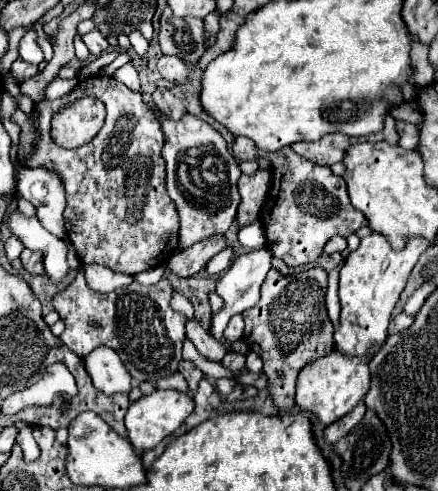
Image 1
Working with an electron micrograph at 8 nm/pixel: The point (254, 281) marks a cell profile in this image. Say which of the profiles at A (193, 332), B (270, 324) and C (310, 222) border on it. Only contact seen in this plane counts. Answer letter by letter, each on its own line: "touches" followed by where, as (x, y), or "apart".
A: touches (216, 338)
B: touches (260, 292)
C: touches (270, 251)

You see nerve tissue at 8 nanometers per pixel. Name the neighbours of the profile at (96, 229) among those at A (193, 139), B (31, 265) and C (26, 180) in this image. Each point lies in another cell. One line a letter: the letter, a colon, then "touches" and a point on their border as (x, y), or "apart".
A: touches (165, 167)
B: apart
C: touches (61, 181)

